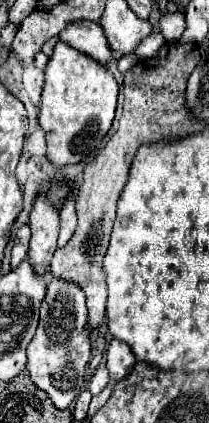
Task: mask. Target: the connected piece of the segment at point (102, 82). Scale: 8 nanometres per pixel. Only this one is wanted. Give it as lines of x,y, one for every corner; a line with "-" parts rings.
64,41
56,43
44,73
42,109
38,119
46,133
46,157
56,169
76,165
94,155
94,151
98,149
98,145
102,145
102,139
110,131
116,111
116,97
118,83
114,75
104,69
104,65
96,65
92,57
76,53
70,45
64,45

